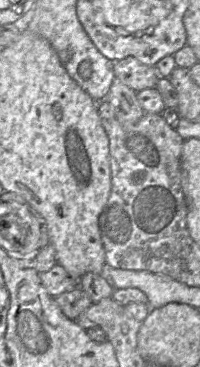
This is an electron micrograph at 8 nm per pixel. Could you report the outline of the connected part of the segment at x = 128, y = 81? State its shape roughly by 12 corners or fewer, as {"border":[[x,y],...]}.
{"border":[[134,57],[113,62],[114,77],[135,92],[154,88],[156,66]]}

